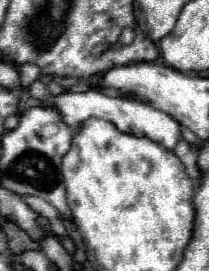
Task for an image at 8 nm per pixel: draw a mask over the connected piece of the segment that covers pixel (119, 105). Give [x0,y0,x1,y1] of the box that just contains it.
[31,81,181,149]

